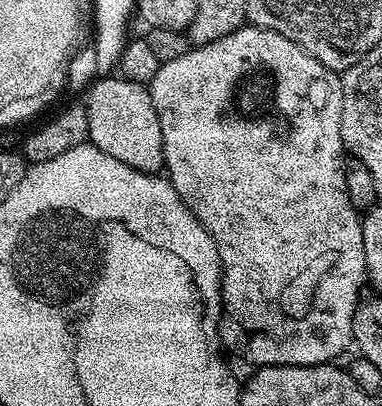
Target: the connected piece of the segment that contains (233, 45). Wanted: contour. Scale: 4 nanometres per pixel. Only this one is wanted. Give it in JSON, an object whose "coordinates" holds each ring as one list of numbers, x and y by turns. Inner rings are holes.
{"coordinates":[[246,25,240,27,235,33,231,33,227,37,219,37,219,41,211,41,202,47,193,47,187,53,183,53,183,57,179,57,176,61,167,61,161,64,161,68,155,73,153,82,148,84,149,95,153,99,155,105,155,113,159,117,159,125,163,133,163,153,165,154,164,170,167,172,167,178,173,184,175,193,179,193,179,197,187,205,187,209,191,209,191,213,195,213,195,217,199,217,199,221,207,229,207,233,215,241,215,249,219,253,219,261,221,262,221,321,219,324,219,338,226,348,229,347,237,355,242,355,247,362,252,365,260,365,262,367,310,367,316,363,328,363,336,360,336,355,341,355,345,351,345,346,353,343,353,314,359,302,359,296,362,294,361,283,366,282,365,274,365,254,363,253,363,229,361,228,361,215,358,208,351,205,351,197,347,197,347,181,345,180,346,160,341,160,341,155,346,154,345,143,341,139,341,110,343,109,343,93,341,92,341,81,338,72,332,71,330,67,323,66,315,57,311,57,299,45,295,45,295,41,291,41,287,37,283,37,274,31,268,31,262,27,254,27]]}

